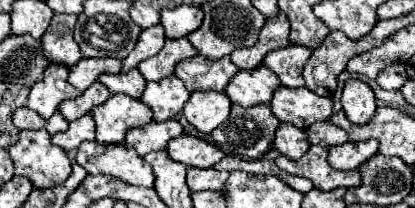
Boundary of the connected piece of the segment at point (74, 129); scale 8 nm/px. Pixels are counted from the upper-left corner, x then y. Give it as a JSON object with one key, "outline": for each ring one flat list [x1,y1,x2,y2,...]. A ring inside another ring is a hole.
{"outline":[[89,114,81,116,79,120,69,122,69,128,65,132,51,136,51,142,63,150,79,148,79,144,85,140,95,140,95,122]]}

